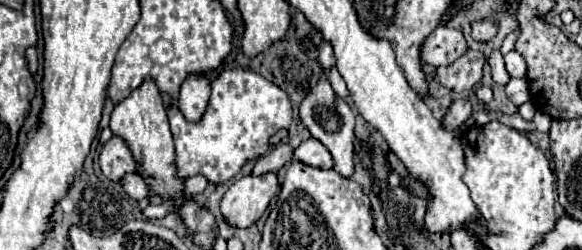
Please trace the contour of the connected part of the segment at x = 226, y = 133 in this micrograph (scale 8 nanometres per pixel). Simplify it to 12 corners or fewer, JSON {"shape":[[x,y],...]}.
{"shape":[[247,69],[211,81],[203,117],[169,105],[177,177],[225,185],[291,125]]}

